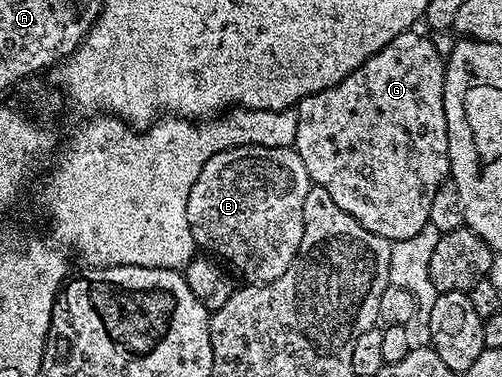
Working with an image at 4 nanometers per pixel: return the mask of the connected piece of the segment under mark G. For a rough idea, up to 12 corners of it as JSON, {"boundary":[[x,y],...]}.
{"boundary":[[412,29],[295,107],[310,183],[391,244],[450,177]]}

